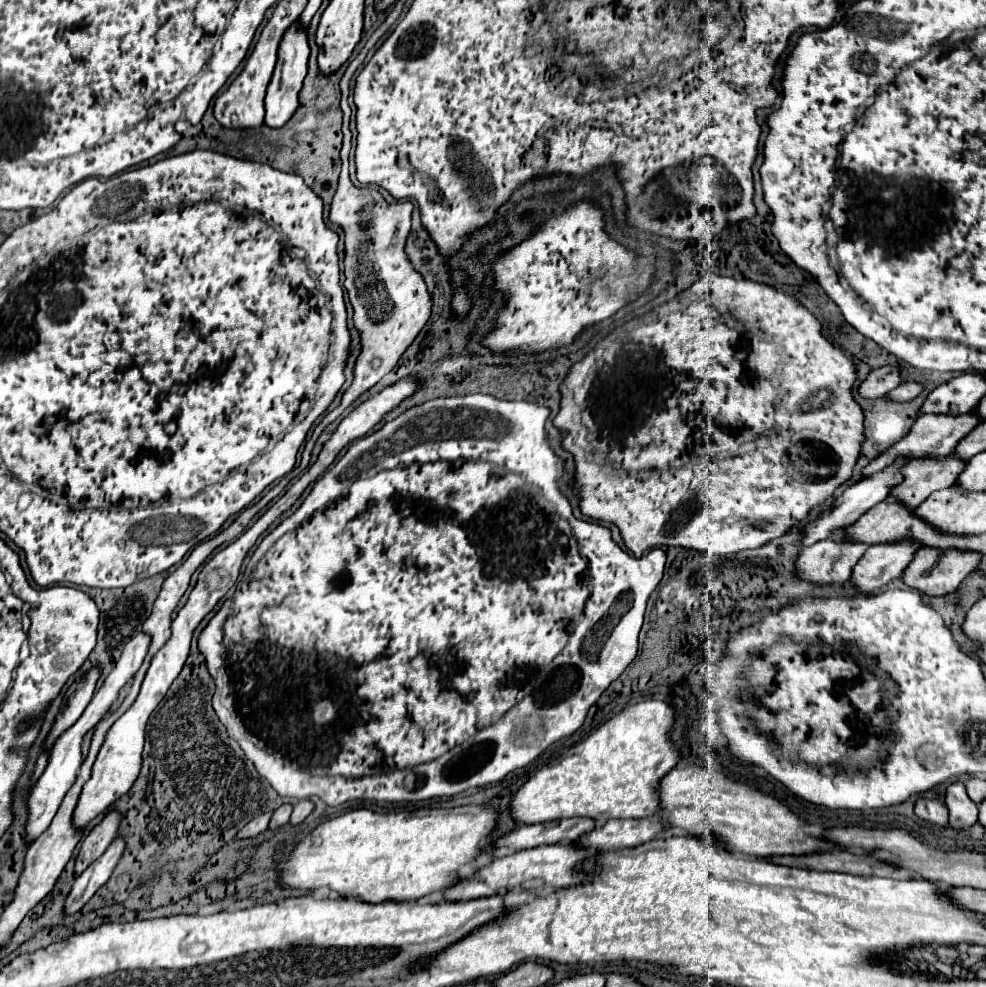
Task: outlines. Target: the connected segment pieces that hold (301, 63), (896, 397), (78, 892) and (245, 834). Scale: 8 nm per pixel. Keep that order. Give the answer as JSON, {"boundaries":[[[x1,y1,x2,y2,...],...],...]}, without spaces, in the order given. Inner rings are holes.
{"boundaries":[[[295,22,287,34,281,40,279,46,279,60,271,78,271,84,267,88,267,98,265,98,265,126,269,128,281,128,283,124,289,122,289,118,295,114,299,106,299,92,307,74,307,58,309,58,309,46,307,46,307,34,305,30,299,28,299,22]],[[903,382,895,390,891,390,887,394,887,398,891,398,893,402,911,402,913,398,917,398,919,392,921,392,921,384,917,384,917,382]],[[113,840,111,846,105,850,105,854,101,858,97,858,71,886,71,892,65,898,63,904,63,912,65,914,75,914,79,912,89,900,91,896,109,880,115,864,119,862,121,854,123,854,123,840]],[[261,814,259,818,251,820,247,826,243,826,243,828,239,830,237,838,239,838,239,840,243,840,243,838,253,838,253,836,265,832,265,830,267,830,267,822,269,822,269,818,271,818,271,814]]]}

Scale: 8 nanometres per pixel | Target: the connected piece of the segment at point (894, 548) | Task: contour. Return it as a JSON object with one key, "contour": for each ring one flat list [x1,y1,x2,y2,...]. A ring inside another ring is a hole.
{"contour":[[915,542,871,546,867,554,863,554,863,558,855,564,849,582,859,592,873,594,877,588,883,588,885,584,889,584,891,580,903,574,917,548,919,544]]}

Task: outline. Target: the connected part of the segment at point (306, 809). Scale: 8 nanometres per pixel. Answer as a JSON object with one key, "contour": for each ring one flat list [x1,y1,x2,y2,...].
{"contour":[[301,800,295,808,293,808,293,814,291,814,291,826,299,826,307,816,309,812,313,810,313,804,309,800]]}

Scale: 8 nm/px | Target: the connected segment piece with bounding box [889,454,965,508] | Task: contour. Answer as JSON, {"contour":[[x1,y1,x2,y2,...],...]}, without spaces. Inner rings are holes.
{"contour":[[951,454,941,458,927,458,927,460,911,460,901,470,903,482,895,486,895,492,889,496,897,502,903,502,903,506,919,506,923,500,927,500,933,492,949,488,957,474,965,468,965,462,953,458]]}

